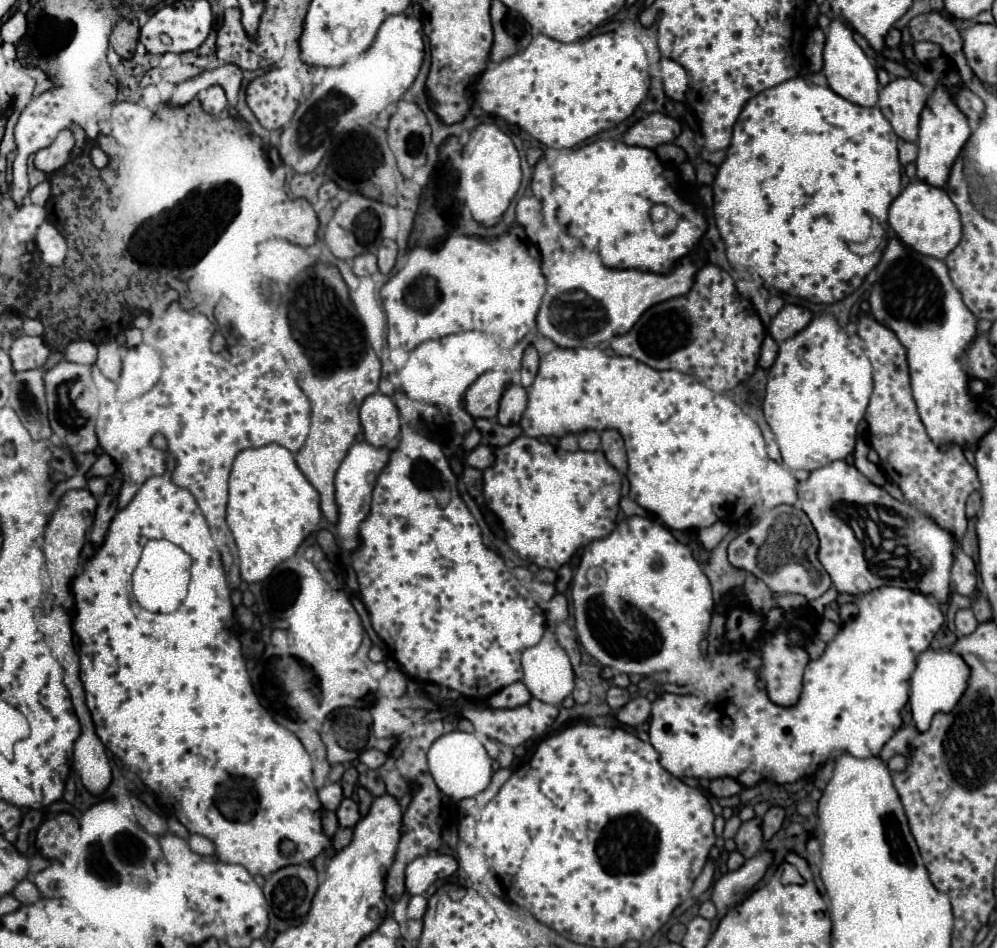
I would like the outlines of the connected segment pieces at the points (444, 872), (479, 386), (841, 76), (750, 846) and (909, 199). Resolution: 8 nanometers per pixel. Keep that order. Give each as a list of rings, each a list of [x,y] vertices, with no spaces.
[[[448,854],[420,856],[406,866],[406,892],[410,896],[426,894],[428,886],[440,878],[448,878],[458,870],[458,862]]]
[[[484,372],[464,394],[464,408],[472,418],[494,418],[498,402],[508,386],[506,372]]]
[[[832,20],[826,46],[824,46],[824,68],[822,68],[830,88],[842,98],[858,104],[858,106],[876,106],[878,104],[878,78],[872,60],[864,54],[864,50],[852,38],[852,30],[842,20]]]
[[[752,818],[748,822],[742,822],[738,834],[736,834],[736,848],[744,858],[752,858],[762,848],[762,830],[760,830],[760,818]]]
[[[910,182],[900,196],[894,198],[890,212],[888,212],[888,224],[894,230],[894,234],[910,248],[914,248],[920,254],[934,256],[944,260],[960,242],[962,222],[960,214],[956,210],[956,204],[950,200],[948,192],[944,188],[928,186],[926,182]]]

